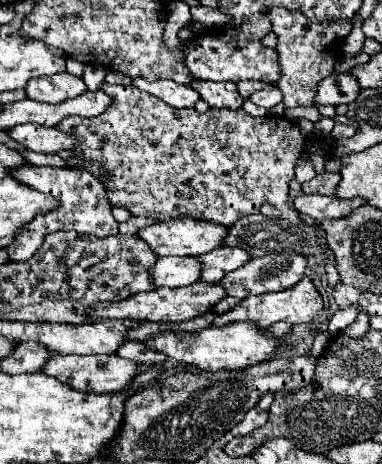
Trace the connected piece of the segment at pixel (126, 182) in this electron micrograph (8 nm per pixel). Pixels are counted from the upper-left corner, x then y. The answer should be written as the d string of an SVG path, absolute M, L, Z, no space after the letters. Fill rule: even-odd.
M104 81L100 91L112 97L112 103L104 113L90 119L66 117L58 129L70 133L78 141L78 145L70 149L72 157L66 159L66 167L84 169L82 161L98 163L104 171L100 183L106 187L106 197L112 205L124 207L136 217L150 217L154 221L192 217L232 227L240 217L258 213L262 203L270 203L280 209L284 221L302 221L300 215L288 207L288 183L294 179L296 159L304 151L312 153L320 149L316 135L310 135L308 139L296 123L284 117L252 117L244 109L208 109L206 113L198 113L196 109L176 109L134 85L110 85Z

